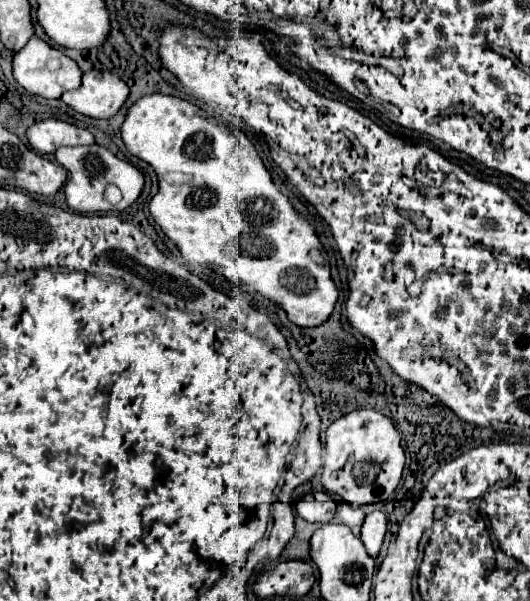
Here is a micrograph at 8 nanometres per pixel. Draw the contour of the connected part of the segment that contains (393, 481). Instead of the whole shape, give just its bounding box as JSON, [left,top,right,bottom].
[322,409,404,506]

